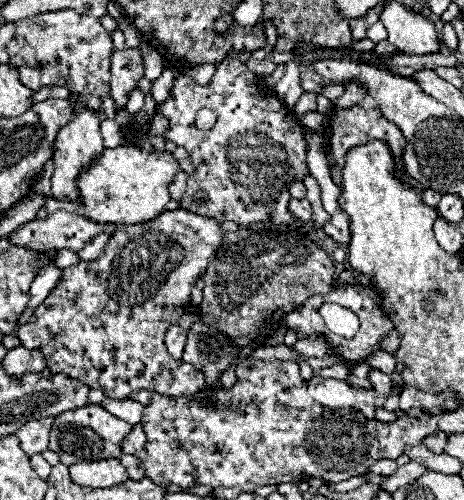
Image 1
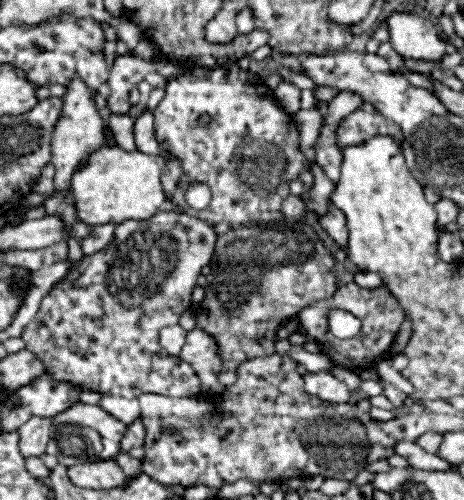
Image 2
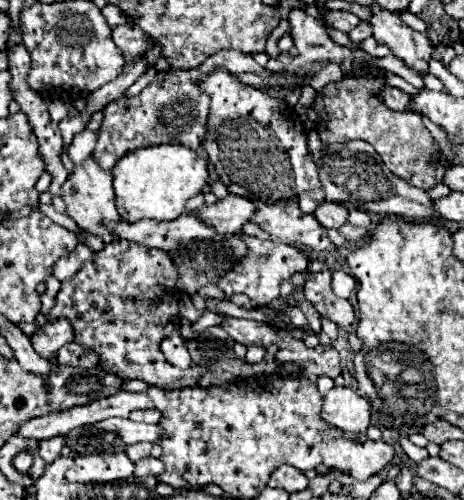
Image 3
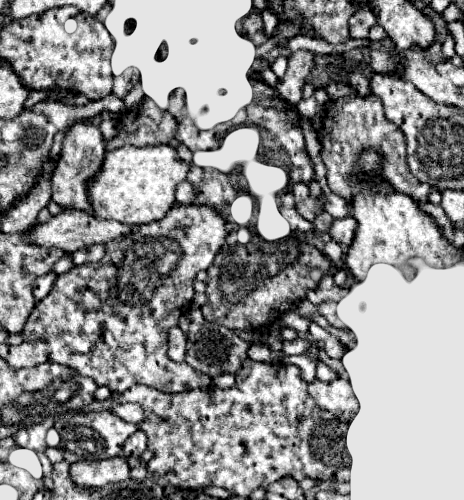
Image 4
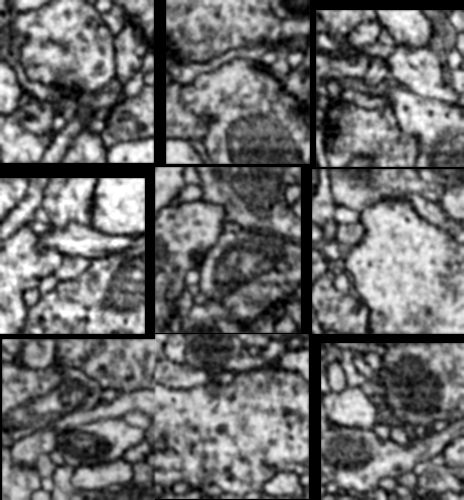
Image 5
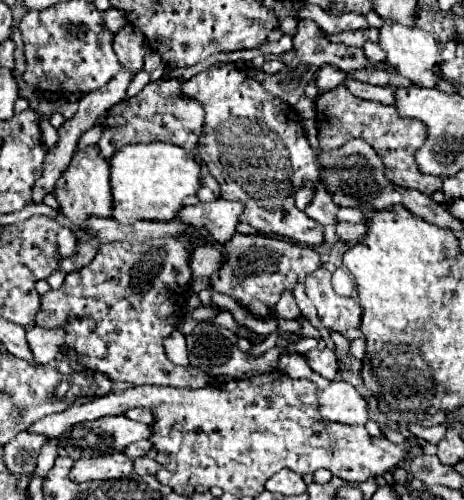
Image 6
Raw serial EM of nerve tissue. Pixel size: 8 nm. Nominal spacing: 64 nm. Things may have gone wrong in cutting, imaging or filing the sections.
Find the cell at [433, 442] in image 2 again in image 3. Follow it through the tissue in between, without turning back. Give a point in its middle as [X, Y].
[458, 453]

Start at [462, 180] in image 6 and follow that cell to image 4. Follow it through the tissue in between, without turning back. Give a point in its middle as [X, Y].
[454, 203]

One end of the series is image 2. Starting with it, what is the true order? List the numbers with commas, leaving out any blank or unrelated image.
2, 1, 4, 5, 6, 3

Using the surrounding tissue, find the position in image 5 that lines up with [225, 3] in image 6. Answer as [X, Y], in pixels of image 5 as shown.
[236, 0]

